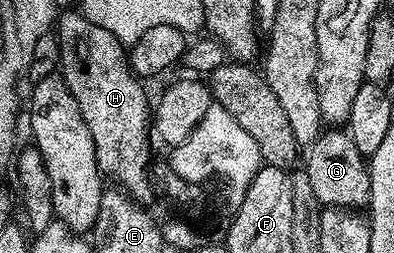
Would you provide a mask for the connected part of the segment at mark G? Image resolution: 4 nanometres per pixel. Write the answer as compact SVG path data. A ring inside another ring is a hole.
M323 129L310 147L306 148L307 167L305 174L309 177L309 185L313 185L313 193L317 193L323 207L341 207L344 209L363 209L369 201L369 173L364 158L353 145L350 134L343 129Z

